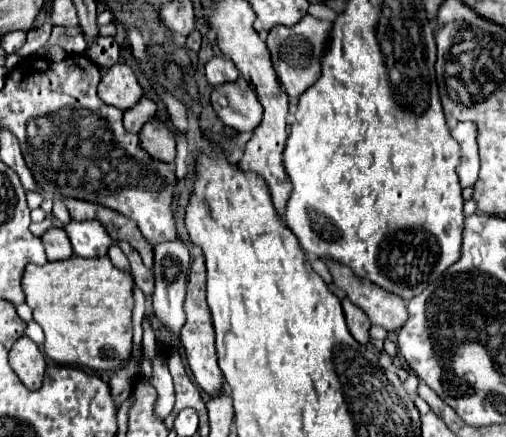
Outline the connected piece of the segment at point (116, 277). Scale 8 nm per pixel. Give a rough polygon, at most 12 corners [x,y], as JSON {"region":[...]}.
{"region":[[108,257],[22,273],[60,365],[112,373],[132,351],[132,275]]}

